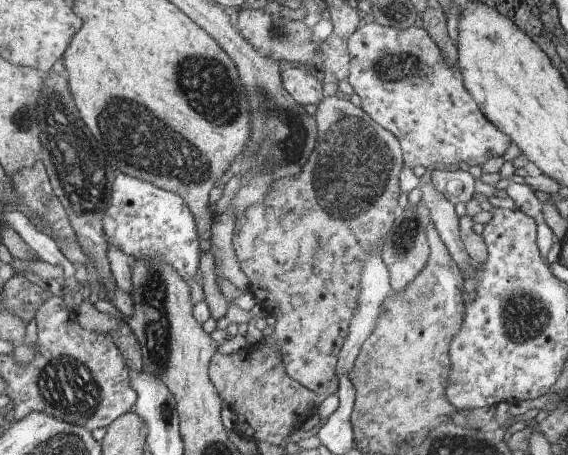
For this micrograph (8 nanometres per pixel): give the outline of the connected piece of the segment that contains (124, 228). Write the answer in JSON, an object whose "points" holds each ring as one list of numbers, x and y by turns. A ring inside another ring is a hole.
{"points":[[125,173,117,174,111,192,102,219,108,244,118,245,131,261,160,259,162,263,170,263,184,279,192,279,198,271,200,241,196,235,196,219,183,196]]}

